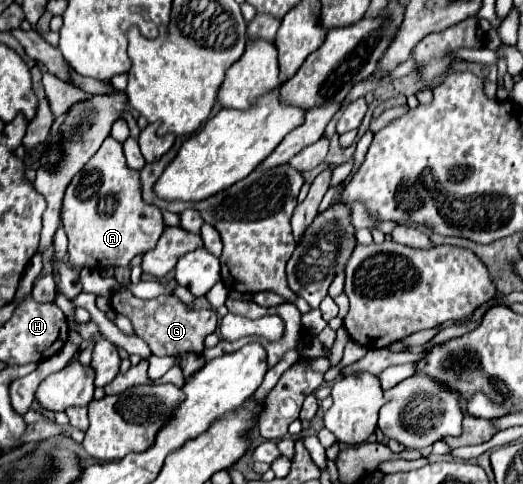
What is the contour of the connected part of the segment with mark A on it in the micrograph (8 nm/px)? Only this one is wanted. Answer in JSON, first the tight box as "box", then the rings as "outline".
{"box":[62,137,164,269],"outline":[[[108,137],[66,187],[62,223],[68,235],[68,263],[76,269],[128,267],[132,257],[156,245],[164,231],[162,211],[142,199],[140,171],[130,169],[122,143]]]}

